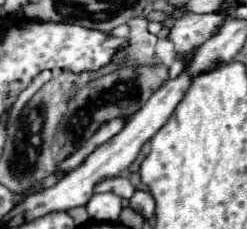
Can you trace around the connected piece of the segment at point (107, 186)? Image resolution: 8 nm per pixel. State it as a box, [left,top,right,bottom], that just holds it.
[94,176,134,198]

